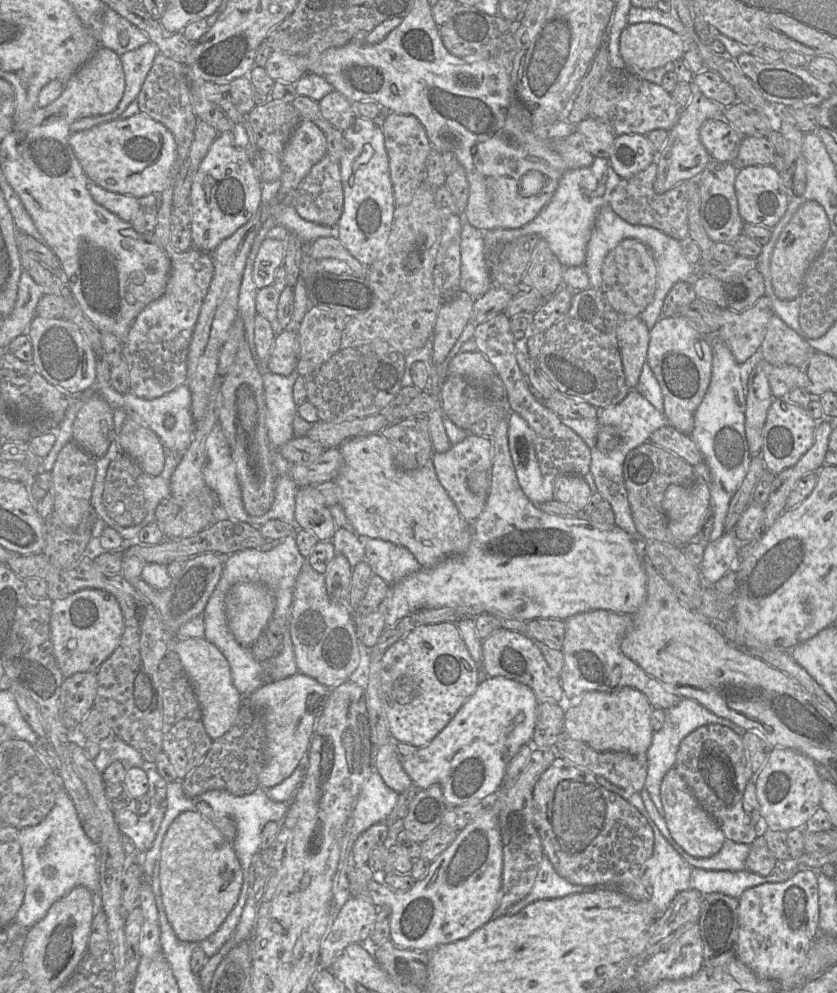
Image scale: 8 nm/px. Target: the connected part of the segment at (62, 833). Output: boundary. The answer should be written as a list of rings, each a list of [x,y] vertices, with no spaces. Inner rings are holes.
[[[62,789],[55,799],[55,804],[46,818],[39,824],[19,830],[19,843],[23,861],[25,894],[23,903],[16,914],[14,923],[22,928],[30,929],[42,920],[50,907],[76,886],[84,886],[89,891],[99,893],[99,847],[86,835],[77,815],[73,801]],[[35,891],[41,891],[41,898],[35,897]]]

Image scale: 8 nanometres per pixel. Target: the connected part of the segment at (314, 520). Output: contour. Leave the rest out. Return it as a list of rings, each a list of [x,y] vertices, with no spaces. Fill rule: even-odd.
[[[309,487],[297,489],[295,523],[297,528],[311,531],[318,541],[331,541],[337,529],[329,509],[314,499]]]

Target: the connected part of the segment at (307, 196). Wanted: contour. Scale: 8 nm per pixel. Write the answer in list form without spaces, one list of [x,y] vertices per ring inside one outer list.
[[[324,156],[316,163],[292,193],[290,203],[299,216],[309,222],[335,227],[341,217],[344,205],[343,186],[339,162]]]

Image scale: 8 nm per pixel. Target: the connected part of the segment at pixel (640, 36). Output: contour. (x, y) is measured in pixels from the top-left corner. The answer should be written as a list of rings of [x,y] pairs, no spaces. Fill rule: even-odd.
[[[651,22],[627,25],[619,40],[626,68],[654,70],[682,59],[685,51],[686,42],[679,34]]]

